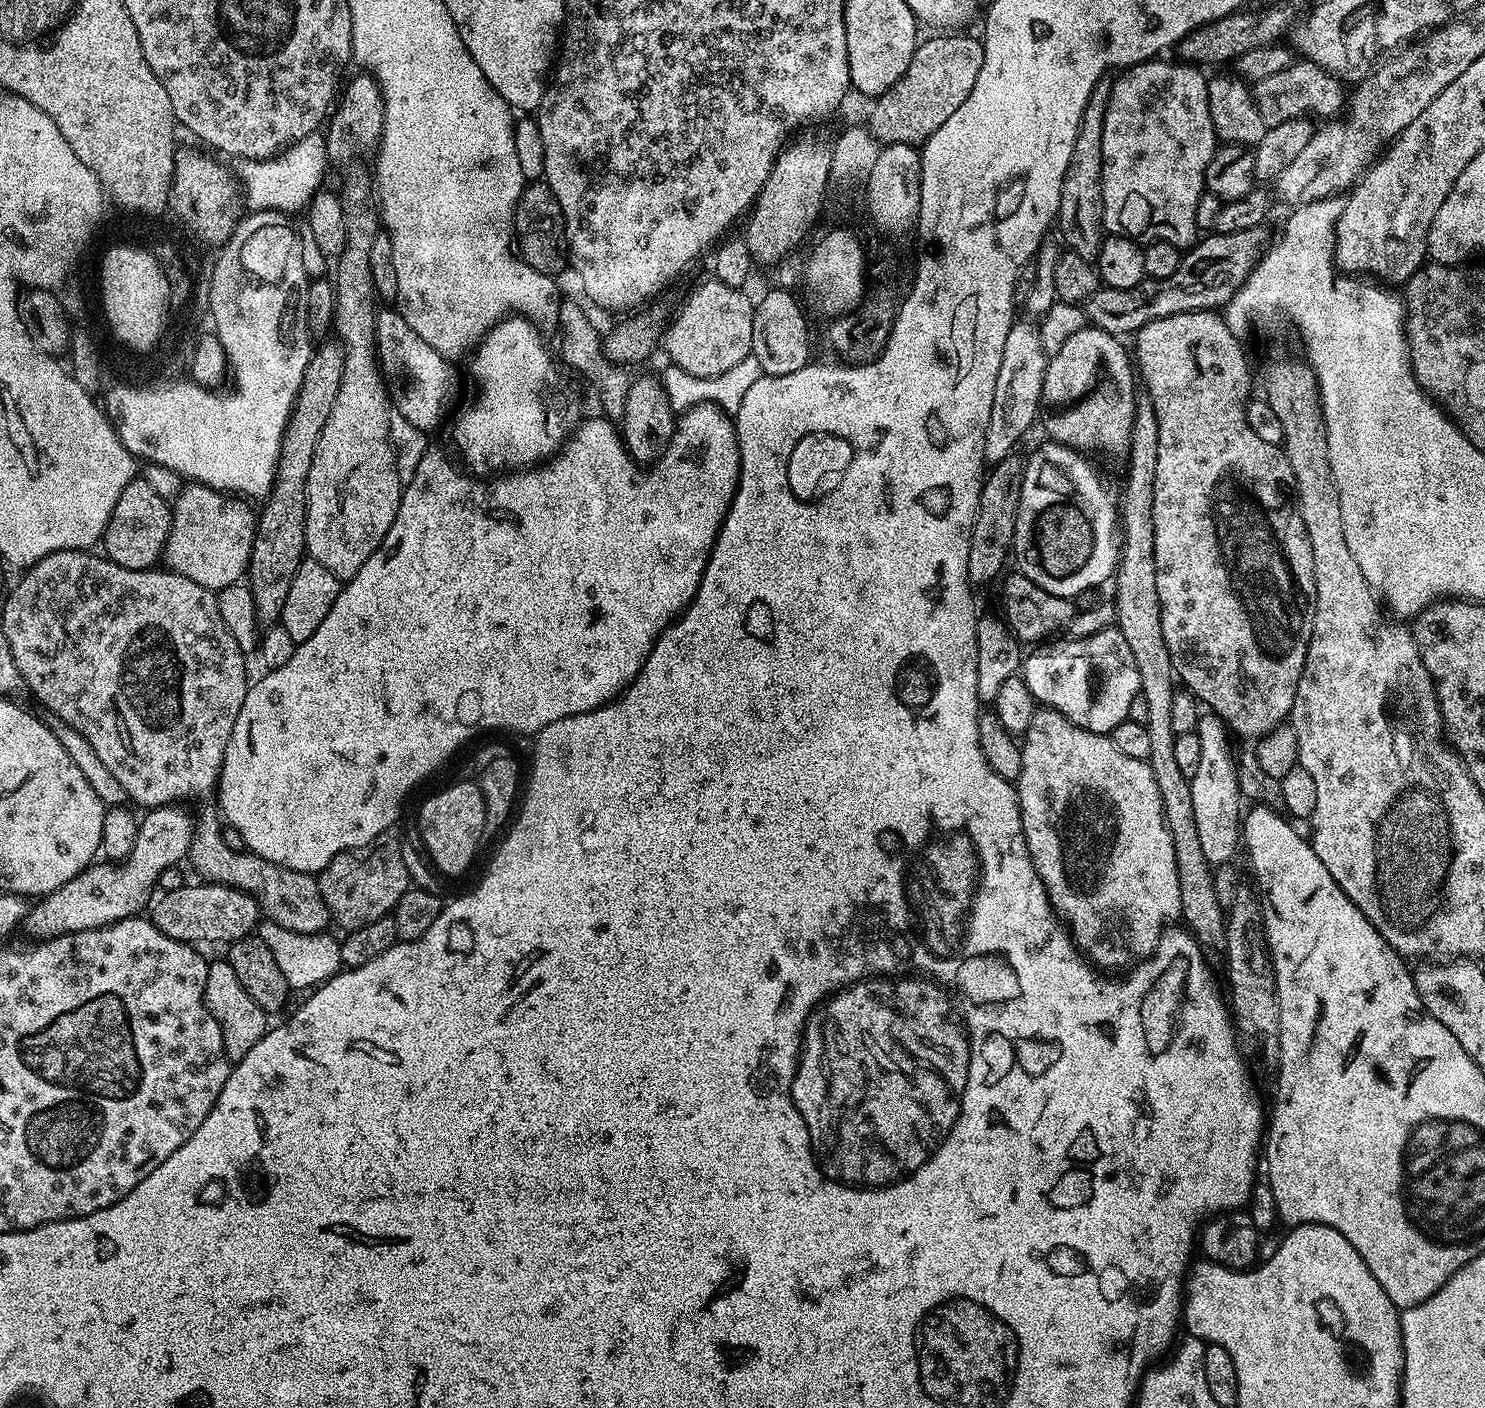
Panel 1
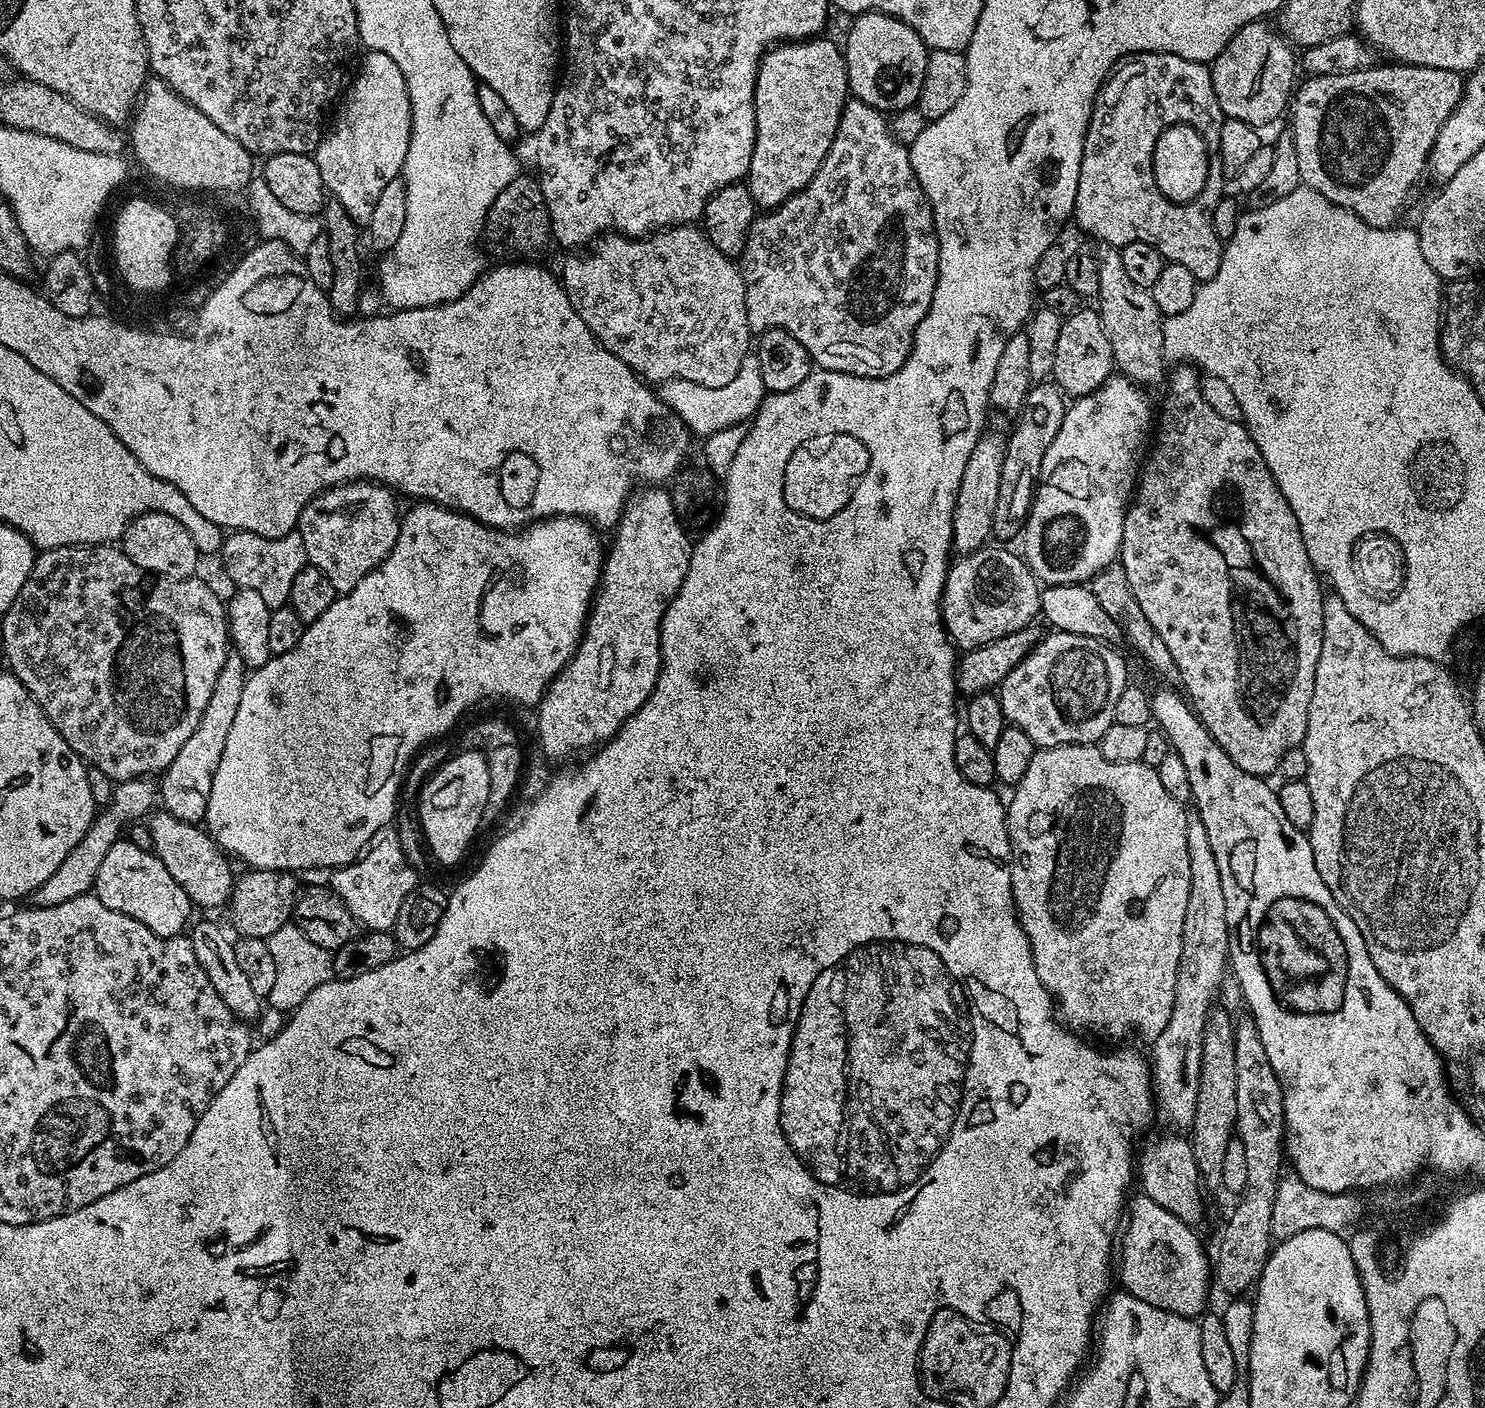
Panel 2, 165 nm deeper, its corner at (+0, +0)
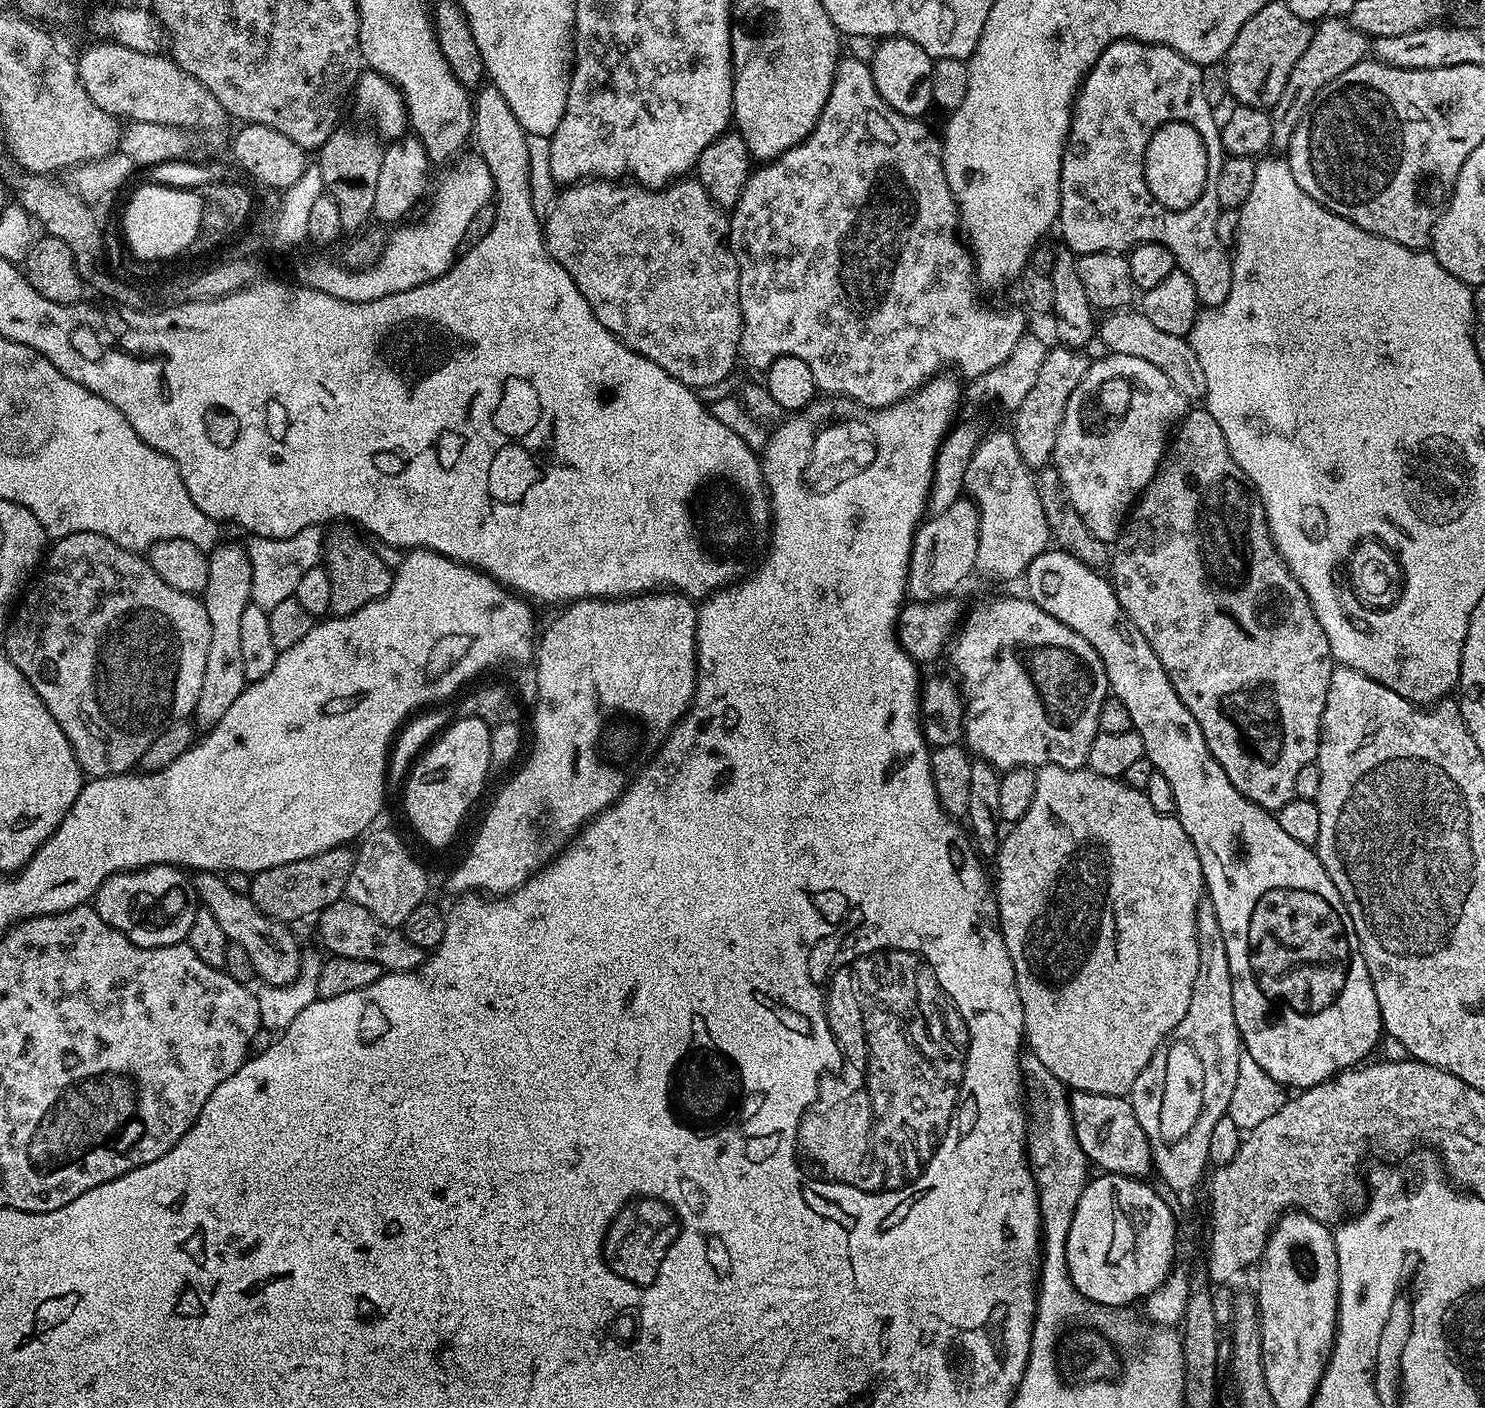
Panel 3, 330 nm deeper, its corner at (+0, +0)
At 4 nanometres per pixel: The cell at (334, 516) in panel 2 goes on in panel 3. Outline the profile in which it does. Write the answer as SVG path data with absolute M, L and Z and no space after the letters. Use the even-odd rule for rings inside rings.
M336 526L332 533L328 532L323 546L323 567L328 569L330 574L330 606L332 616L349 616L354 614L362 606L374 602L385 596L392 585L393 569L367 544L367 539L360 540L361 533L352 526Z

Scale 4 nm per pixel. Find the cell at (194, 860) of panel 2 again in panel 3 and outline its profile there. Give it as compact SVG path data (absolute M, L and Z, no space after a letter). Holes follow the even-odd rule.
M215 872L195 873L194 887L199 903L210 914L214 914L218 926L222 926L222 934L226 934L229 942L242 946L242 950L250 954L250 962L254 962L257 977L261 981L264 979L265 985L282 986L298 978L302 947L285 921L262 914L262 910L254 906L251 895L234 893L226 886L223 875Z

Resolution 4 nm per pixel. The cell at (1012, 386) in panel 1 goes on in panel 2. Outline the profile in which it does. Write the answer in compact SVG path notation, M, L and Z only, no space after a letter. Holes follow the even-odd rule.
M985 430L981 432L974 446L974 454L970 454L966 462L966 474L962 474L962 486L958 486L958 498L952 515L952 546L957 553L973 553L989 543L1007 445L1008 438L1003 431L1000 433Z

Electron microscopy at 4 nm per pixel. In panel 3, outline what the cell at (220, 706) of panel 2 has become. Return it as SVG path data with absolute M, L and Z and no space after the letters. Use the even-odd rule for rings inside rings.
M221 542L207 553L208 577L202 593L206 615L210 617L210 651L206 653L206 674L198 694L194 720L204 730L216 727L217 722L234 706L234 698L242 694L246 681L242 674L242 649L239 648L240 619L246 606L252 603L251 566L248 549L243 543Z

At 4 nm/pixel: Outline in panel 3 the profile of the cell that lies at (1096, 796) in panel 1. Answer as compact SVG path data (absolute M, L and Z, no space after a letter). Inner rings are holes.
M1053 764L1036 769L1036 777L1038 786L1034 790L1030 810L1026 810L1026 814L1022 814L1022 818L1003 833L994 857L996 915L1004 945L1014 966L1018 998L1022 998L1024 1038L1027 1047L1032 1047L1029 1048L1031 1055L1036 1056L1038 1062L1042 1062L1042 1066L1046 1066L1049 1074L1058 1078L1065 1089L1127 1097L1134 1086L1134 1078L1142 1074L1146 1062L1150 1062L1178 1022L1186 1018L1186 1010L1190 1010L1190 994L1194 994L1194 978L1198 978L1196 915L1198 902L1206 896L1202 862L1198 862L1194 842L1190 842L1175 815L1158 814L1158 810L1150 806L1148 795L1141 789L1131 788L1123 779L1103 776L1087 766L1063 768Z

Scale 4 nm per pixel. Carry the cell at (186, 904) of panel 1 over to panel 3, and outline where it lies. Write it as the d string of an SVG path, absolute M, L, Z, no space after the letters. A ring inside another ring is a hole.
M345 846L257 872L252 876L250 893L254 906L258 906L262 914L285 922L304 920L307 916L315 917L322 910L326 910L326 906L345 899L350 870L355 861L353 849Z

